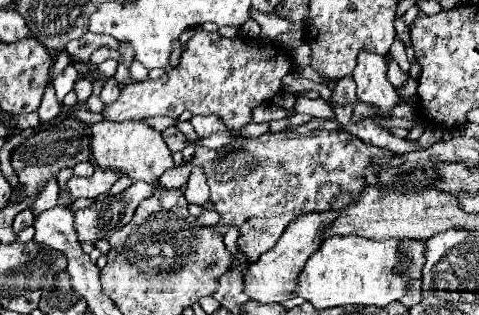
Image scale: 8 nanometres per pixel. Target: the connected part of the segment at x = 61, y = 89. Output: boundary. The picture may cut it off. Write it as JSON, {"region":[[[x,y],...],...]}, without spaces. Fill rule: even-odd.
{"region":[[[72,64],[66,66],[66,70],[54,78],[54,88],[56,88],[58,102],[62,102],[62,98],[72,90],[76,78],[78,78],[78,72],[76,72],[76,68]]]}

